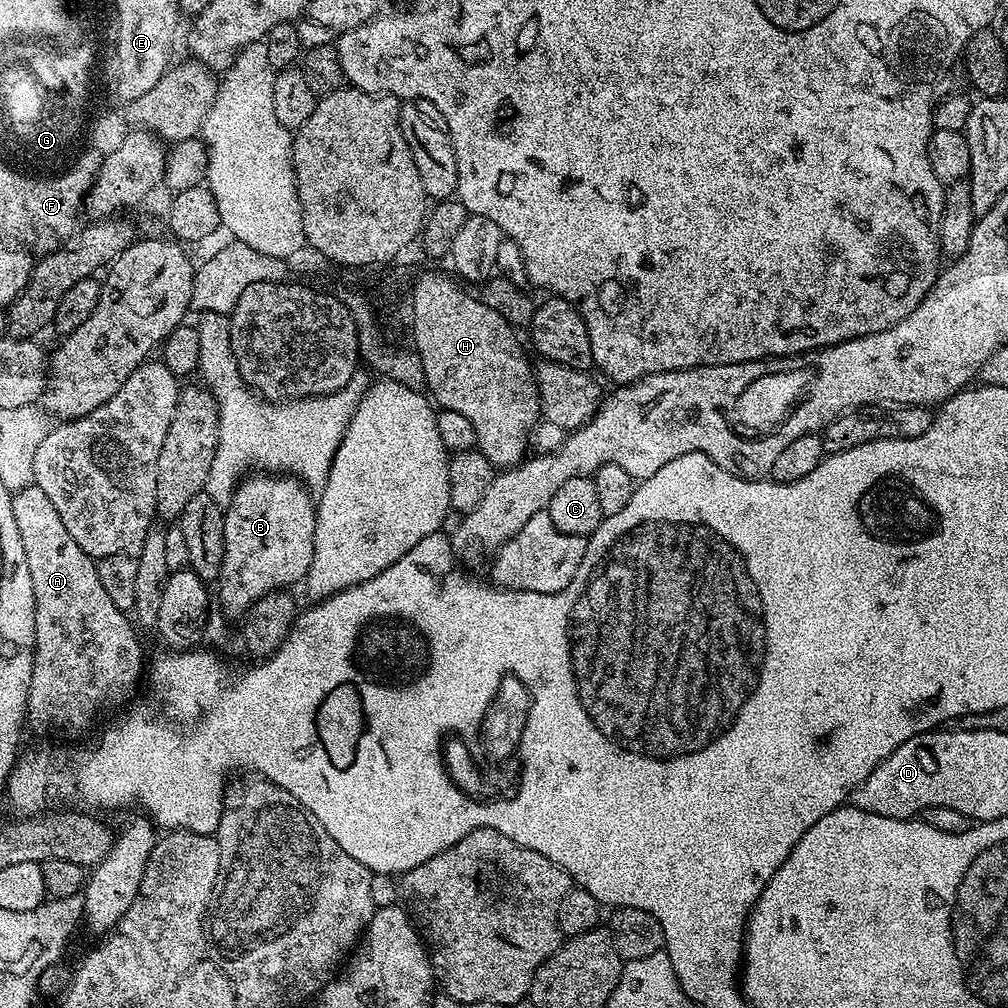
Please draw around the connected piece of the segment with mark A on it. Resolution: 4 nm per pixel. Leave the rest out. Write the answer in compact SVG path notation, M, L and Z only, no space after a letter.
M33 482L12 493L12 509L14 522L18 522L18 538L22 538L22 550L26 550L26 566L30 566L30 582L34 586L34 662L26 724L36 732L65 732L72 736L75 732L86 731L103 708L127 705L137 695L136 687L139 684L141 687L146 672L144 652L129 613L118 610L118 606L110 602L98 578L96 560L70 538L70 530L62 526L54 502L50 502Z

